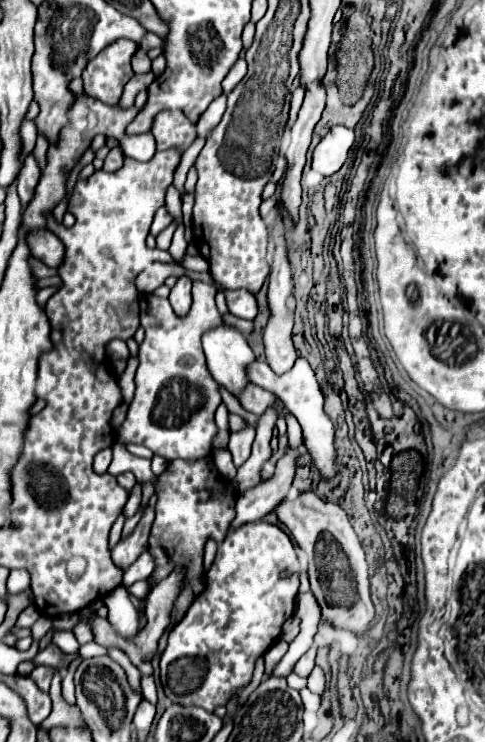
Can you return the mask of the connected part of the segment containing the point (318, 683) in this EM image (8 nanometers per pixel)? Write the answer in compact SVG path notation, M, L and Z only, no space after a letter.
M315 666L307 678L307 688L315 694L322 695L326 689L326 679L324 672L318 666Z

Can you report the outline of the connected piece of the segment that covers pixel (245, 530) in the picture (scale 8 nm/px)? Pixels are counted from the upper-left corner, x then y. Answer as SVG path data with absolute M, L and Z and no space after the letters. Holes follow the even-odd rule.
M258 521L228 533L218 547L212 569L206 573L206 589L198 595L198 599L194 599L184 619L174 625L168 635L168 645L160 657L164 693L170 703L214 711L216 707L226 705L240 689L244 689L252 681L256 659L280 639L284 621L292 617L298 585L300 563L290 537L280 527ZM282 571L288 571L290 575L282 577Z

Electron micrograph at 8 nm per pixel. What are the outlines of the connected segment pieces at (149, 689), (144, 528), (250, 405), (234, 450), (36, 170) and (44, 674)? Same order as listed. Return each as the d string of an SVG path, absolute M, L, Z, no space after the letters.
M142 675L142 679L140 679L140 687L142 687L144 699L148 699L150 703L156 703L156 685L154 685L152 675Z
M148 507L138 523L138 527L134 529L134 533L128 539L122 539L114 551L112 551L112 561L126 571L138 557L142 551L148 549L148 537L150 537L150 527L154 521L154 509Z
M258 385L246 387L246 395L242 395L242 399L238 399L238 401L240 401L240 405L242 405L246 411L250 411L250 413L254 413L254 415L258 415L258 417L264 415L266 409L276 409L280 417L286 417L286 415L288 415L284 403L282 403L274 393L262 389L262 387L258 387Z
M248 425L244 431L238 431L238 433L232 433L230 435L230 443L228 443L228 449L234 457L234 465L240 467L248 457L250 457L250 445L254 441L254 427Z
M28 153L28 157L24 159L24 167L16 179L16 187L18 187L22 205L26 205L30 201L30 195L34 193L34 183L38 183L38 175L40 175L40 165L38 165L34 153Z
M40 665L40 667L36 667L30 675L32 675L32 679L38 683L38 687L42 687L42 691L48 691L48 689L50 689L50 681L52 681L52 677L54 677L54 673L56 673L56 669L54 669L54 667Z

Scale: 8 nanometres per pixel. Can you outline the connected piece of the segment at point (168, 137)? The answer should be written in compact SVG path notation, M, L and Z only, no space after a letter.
M162 111L154 119L152 135L156 137L158 151L176 149L178 153L184 153L196 139L196 123L182 111Z

